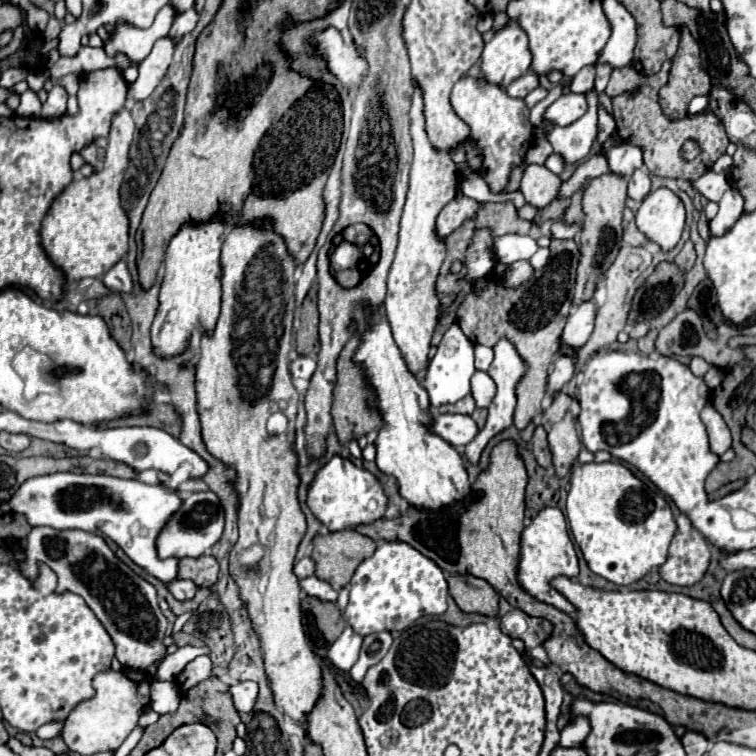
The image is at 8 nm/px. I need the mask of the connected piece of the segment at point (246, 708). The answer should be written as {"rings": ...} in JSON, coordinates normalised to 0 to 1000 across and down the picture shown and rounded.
{"rings":[[[332,899],[308,905],[308,907],[303,907],[303,918],[316,942],[332,942],[337,934],[337,926],[340,926],[340,905]]]}

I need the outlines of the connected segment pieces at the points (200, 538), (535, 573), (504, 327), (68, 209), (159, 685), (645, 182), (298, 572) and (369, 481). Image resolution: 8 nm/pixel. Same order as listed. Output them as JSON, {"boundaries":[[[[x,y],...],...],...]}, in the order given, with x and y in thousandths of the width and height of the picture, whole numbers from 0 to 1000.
{"boundaries":[[[[261,651],[242,661],[237,675],[221,688],[216,701],[208,709],[205,725],[210,738],[242,738],[242,735],[266,735],[279,733],[279,722],[295,706],[295,675],[282,651]]],[[[718,672],[710,683],[702,685],[702,693],[692,698],[689,704],[689,717],[687,717],[687,746],[684,746],[684,770],[687,775],[702,786],[705,791],[729,799],[750,812],[758,812],[758,802],[750,796],[747,788],[742,788],[726,770],[734,762],[763,762],[766,749],[763,749],[763,733],[758,725],[758,717],[750,704],[750,690],[747,683],[739,672]]],[[[737,317],[726,323],[729,341],[716,354],[708,357],[702,370],[687,381],[671,381],[663,368],[649,368],[660,373],[647,373],[647,378],[628,389],[618,389],[604,407],[604,429],[615,444],[628,455],[652,458],[663,442],[679,447],[684,463],[694,474],[700,489],[694,500],[684,508],[684,540],[681,540],[681,563],[692,569],[710,548],[716,548],[716,529],[724,511],[724,489],[729,474],[742,458],[742,439],[750,426],[750,410],[755,407],[758,384],[761,384],[761,357],[766,347],[766,323],[761,317]]],[[[160,143],[144,172],[144,193],[134,228],[94,241],[67,270],[65,280],[54,291],[54,325],[73,354],[86,360],[86,373],[102,373],[107,368],[131,368],[168,336],[171,320],[171,291],[160,278],[160,235],[171,217],[171,190],[176,185],[176,156],[168,143]]],[[[200,897],[200,937],[216,947],[226,944],[237,935],[241,919],[238,910],[231,902],[213,902],[208,897]]],[[[845,222],[835,230],[832,235],[832,249],[829,249],[829,259],[837,265],[851,265],[861,251],[861,238],[858,238],[858,228],[853,222]]],[[[398,738],[390,749],[388,749],[388,759],[401,767],[406,762],[414,762],[417,759],[417,749],[414,749],[414,741],[411,738]]],[[[440,603],[417,624],[417,632],[406,646],[406,669],[422,690],[427,690],[438,704],[446,704],[507,685],[512,675],[512,656],[507,651],[507,643],[491,624],[485,624],[483,619],[472,619],[459,606]]]]}

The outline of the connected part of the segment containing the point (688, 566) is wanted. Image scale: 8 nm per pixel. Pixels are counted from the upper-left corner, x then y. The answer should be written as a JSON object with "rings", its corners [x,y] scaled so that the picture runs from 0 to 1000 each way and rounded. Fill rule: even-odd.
{"rings":[[[901,680],[896,685],[896,704],[885,722],[885,738],[872,749],[872,762],[885,772],[917,775],[933,762],[940,735],[940,722],[914,696],[911,685]]]}

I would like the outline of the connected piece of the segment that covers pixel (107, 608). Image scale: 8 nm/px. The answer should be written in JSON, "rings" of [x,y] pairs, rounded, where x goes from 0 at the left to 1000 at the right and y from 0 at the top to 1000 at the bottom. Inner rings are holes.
{"rings":[[[52,696],[41,698],[33,714],[33,730],[38,733],[33,759],[44,765],[44,759],[49,759],[49,743],[60,743],[78,765],[75,780],[104,786],[149,844],[152,868],[163,884],[192,889],[208,870],[218,868],[216,844],[221,817],[210,804],[202,772],[181,762],[165,743],[160,743],[136,709],[112,701],[70,701]]]}

